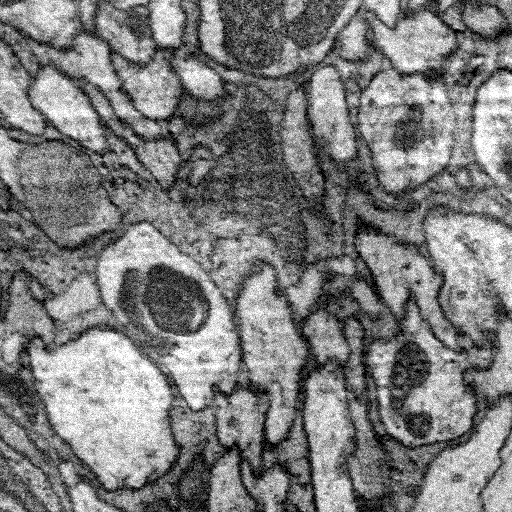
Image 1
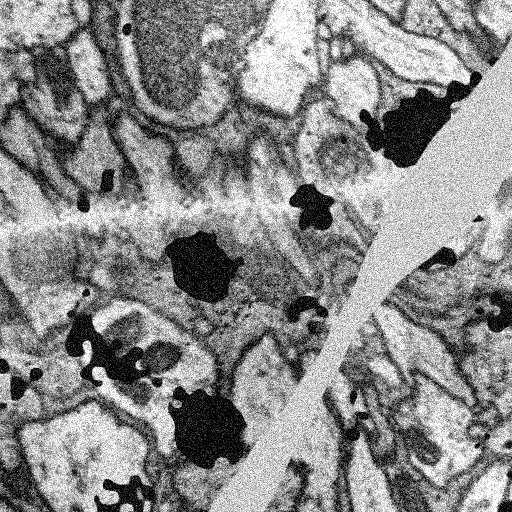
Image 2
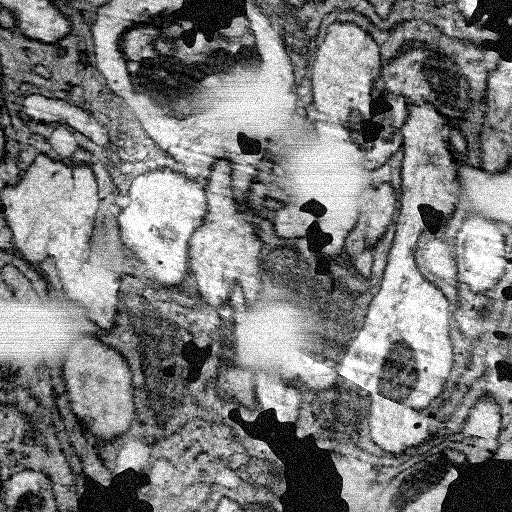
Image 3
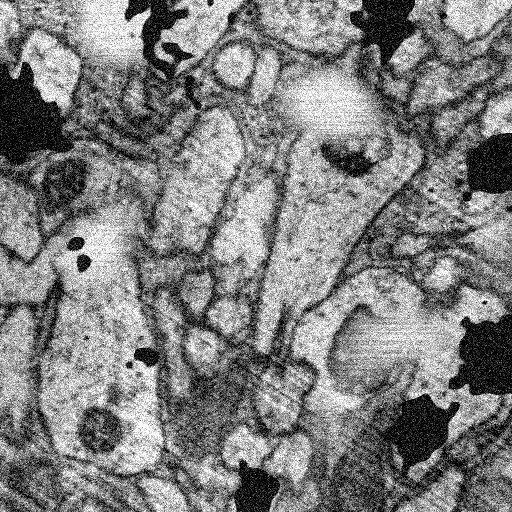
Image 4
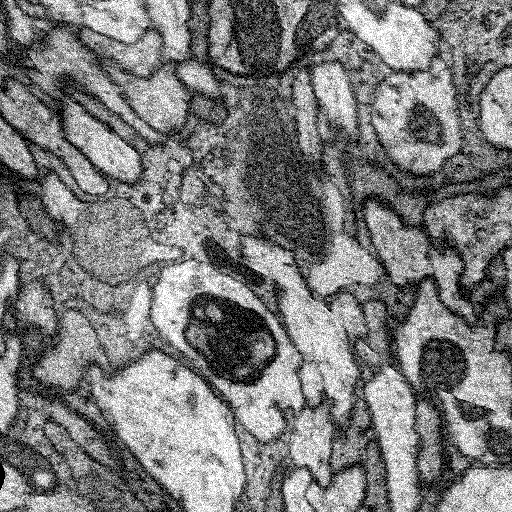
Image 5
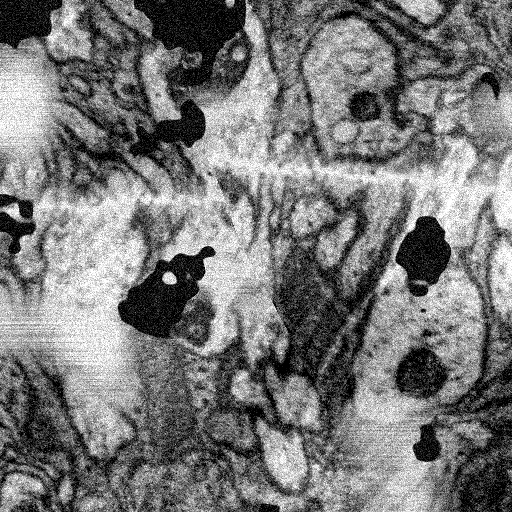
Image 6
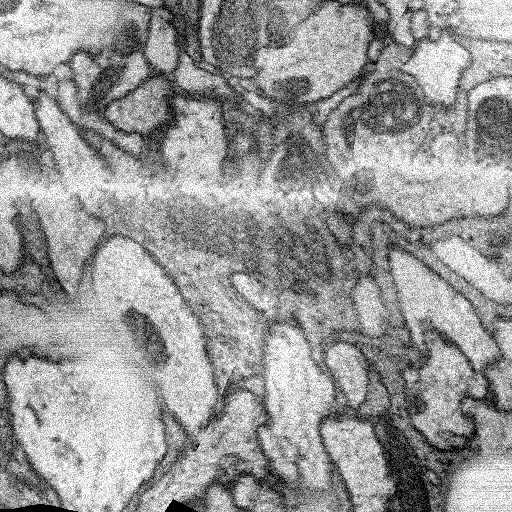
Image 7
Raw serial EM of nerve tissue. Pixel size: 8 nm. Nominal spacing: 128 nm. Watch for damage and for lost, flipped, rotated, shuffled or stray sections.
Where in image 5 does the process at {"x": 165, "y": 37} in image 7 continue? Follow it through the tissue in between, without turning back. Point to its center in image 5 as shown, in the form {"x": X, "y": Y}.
{"x": 168, "y": 0}

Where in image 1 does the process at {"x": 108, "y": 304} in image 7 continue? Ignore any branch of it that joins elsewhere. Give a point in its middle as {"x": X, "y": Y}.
{"x": 205, "y": 361}

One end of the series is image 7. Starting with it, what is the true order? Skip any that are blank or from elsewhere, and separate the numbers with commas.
7, 2, 1, 5, 4, 6, 3

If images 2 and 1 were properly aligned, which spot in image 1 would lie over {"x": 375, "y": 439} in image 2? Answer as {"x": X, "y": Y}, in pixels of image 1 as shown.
{"x": 349, "y": 407}

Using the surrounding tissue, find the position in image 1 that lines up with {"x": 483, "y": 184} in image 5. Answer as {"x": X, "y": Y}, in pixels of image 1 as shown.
{"x": 463, "y": 171}

